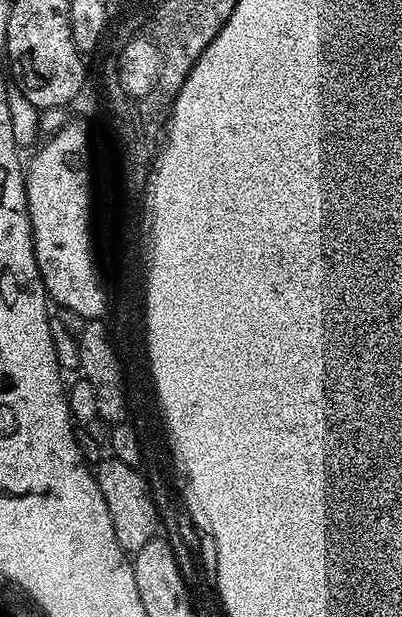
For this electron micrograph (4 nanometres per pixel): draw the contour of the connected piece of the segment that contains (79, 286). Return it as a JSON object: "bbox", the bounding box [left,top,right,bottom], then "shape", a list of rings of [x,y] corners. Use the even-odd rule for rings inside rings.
{"bbox":[25,121,104,316],"shape":[[[77,121],[65,123],[52,136],[45,146],[42,144],[36,150],[38,153],[30,161],[28,158],[25,169],[25,194],[29,222],[33,228],[33,250],[48,300],[54,306],[63,301],[66,308],[92,316],[100,313],[101,304],[104,304],[96,273],[93,273],[86,259],[85,243],[86,222],[92,217],[92,163],[95,157],[89,154],[89,133]]]}

